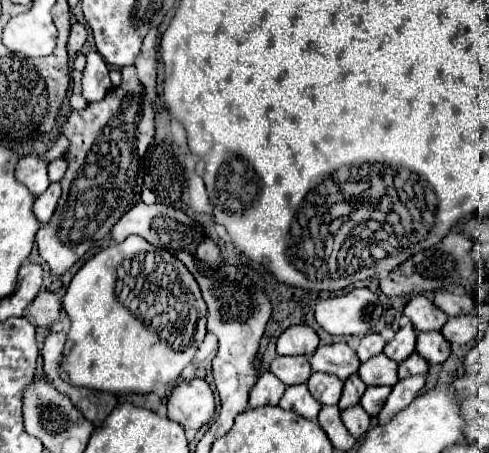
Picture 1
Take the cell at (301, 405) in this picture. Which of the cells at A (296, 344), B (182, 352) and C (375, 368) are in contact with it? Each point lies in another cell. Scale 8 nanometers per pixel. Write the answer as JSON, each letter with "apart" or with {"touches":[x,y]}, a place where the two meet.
{"A":"apart","B":"apart","C":"apart"}

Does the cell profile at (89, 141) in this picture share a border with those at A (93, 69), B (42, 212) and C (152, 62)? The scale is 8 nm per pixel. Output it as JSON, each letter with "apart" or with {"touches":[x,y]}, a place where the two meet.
{"A":{"touches":[101,98]},"B":{"touches":[56,205]},"C":{"touches":[138,77]}}

